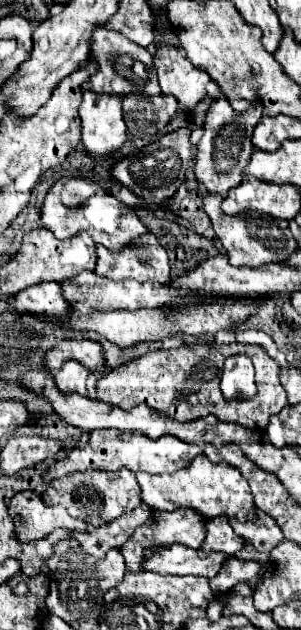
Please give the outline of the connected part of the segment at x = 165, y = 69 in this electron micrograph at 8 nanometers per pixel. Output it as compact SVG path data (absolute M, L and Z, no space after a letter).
M163 44L153 54L153 64L165 96L175 96L179 106L193 108L205 98L205 84L209 76L197 70L185 52L175 44Z

